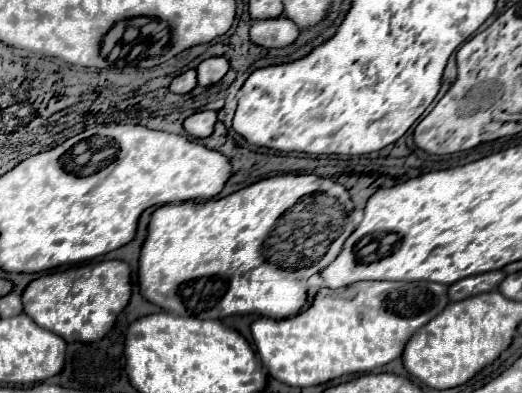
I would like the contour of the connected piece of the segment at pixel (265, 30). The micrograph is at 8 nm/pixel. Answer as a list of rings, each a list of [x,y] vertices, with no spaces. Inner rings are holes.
[[[287,16],[255,20],[251,26],[251,42],[265,48],[287,46],[297,38],[297,34],[299,34],[297,24]]]

